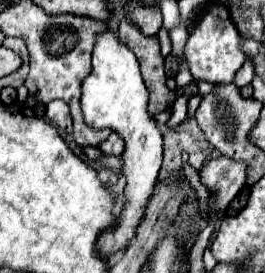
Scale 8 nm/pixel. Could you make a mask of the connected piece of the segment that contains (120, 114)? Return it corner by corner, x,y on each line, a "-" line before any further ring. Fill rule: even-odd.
109,28
99,32
93,46
91,72
81,84
81,112
87,126
111,128
125,140
127,146
127,152
123,152
121,156
123,176
127,178
125,206
119,224
99,238
97,248
101,256
111,256
129,244
129,240
135,236
137,224
143,218
143,208
147,206
151,190
157,182
163,158
163,138
155,118
147,110
147,102
149,102
149,92
147,86
143,84
135,54
127,46
123,46
123,42

